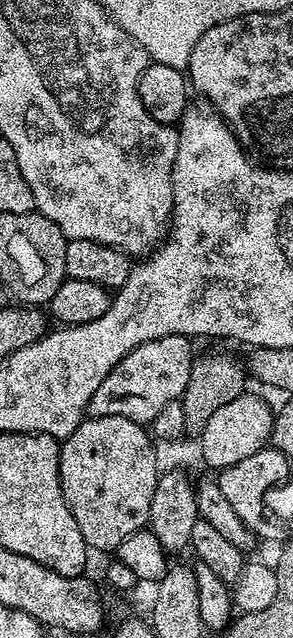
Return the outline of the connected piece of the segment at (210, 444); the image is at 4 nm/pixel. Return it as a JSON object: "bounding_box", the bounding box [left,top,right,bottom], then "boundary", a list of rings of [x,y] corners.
{"bounding_box":[197,392,275,472],"boundary":[[[244,392],[237,396],[237,400],[229,400],[209,416],[209,424],[197,436],[199,454],[207,466],[212,466],[215,472],[229,468],[233,464],[241,464],[253,456],[253,452],[264,449],[271,440],[271,426],[275,422],[272,407],[267,407],[263,398],[255,394]]]}

